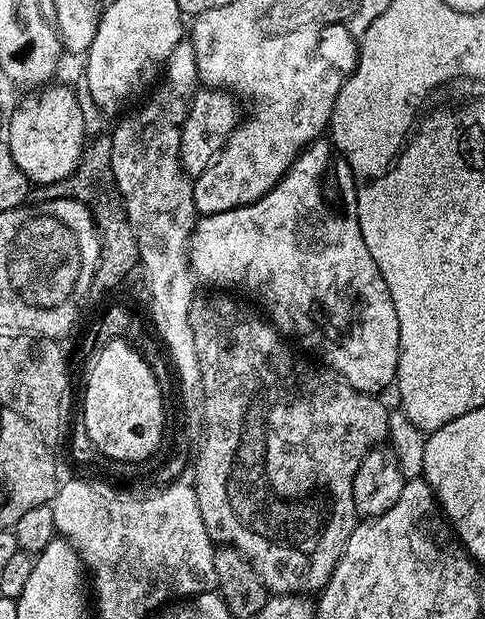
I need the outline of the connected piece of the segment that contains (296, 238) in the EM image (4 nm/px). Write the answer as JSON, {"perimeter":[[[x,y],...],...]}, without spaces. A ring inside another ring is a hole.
{"perimeter":[[[320,138],[308,144],[293,161],[291,168],[274,184],[262,198],[253,204],[246,204],[228,212],[218,212],[212,216],[200,215],[191,232],[191,271],[200,281],[212,284],[212,289],[226,290],[231,294],[244,292],[248,301],[256,300],[258,307],[265,313],[266,319],[275,325],[275,329],[284,337],[299,336],[299,340],[311,352],[320,356],[326,367],[330,368],[349,386],[362,392],[382,393],[382,388],[391,388],[397,374],[397,358],[399,357],[399,339],[401,330],[397,326],[397,310],[393,306],[393,298],[389,294],[389,286],[385,286],[385,278],[381,278],[381,270],[377,270],[377,262],[373,262],[373,254],[365,246],[365,238],[361,238],[361,226],[357,218],[357,202],[355,201],[355,179],[351,168],[341,159],[330,139]]]}

